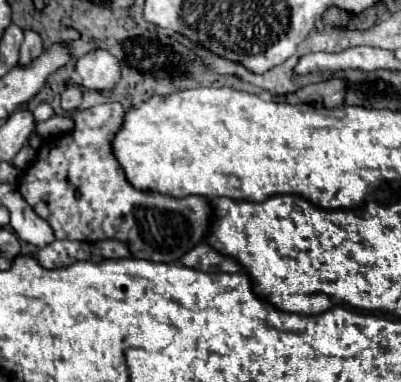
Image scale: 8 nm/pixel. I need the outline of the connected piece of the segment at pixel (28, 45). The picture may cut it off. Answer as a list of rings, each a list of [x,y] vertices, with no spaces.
[[[24,31],[26,39],[20,47],[20,65],[28,65],[32,59],[36,59],[42,53],[42,39],[36,31]]]

